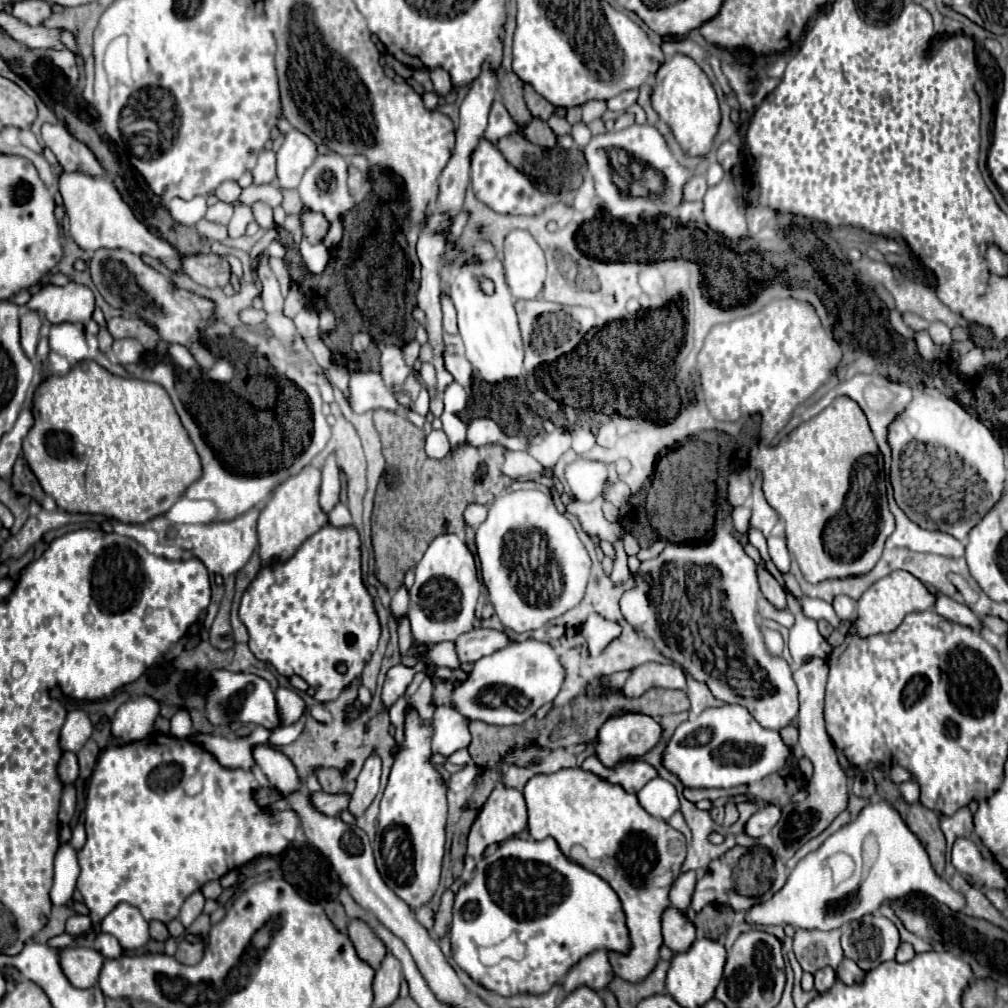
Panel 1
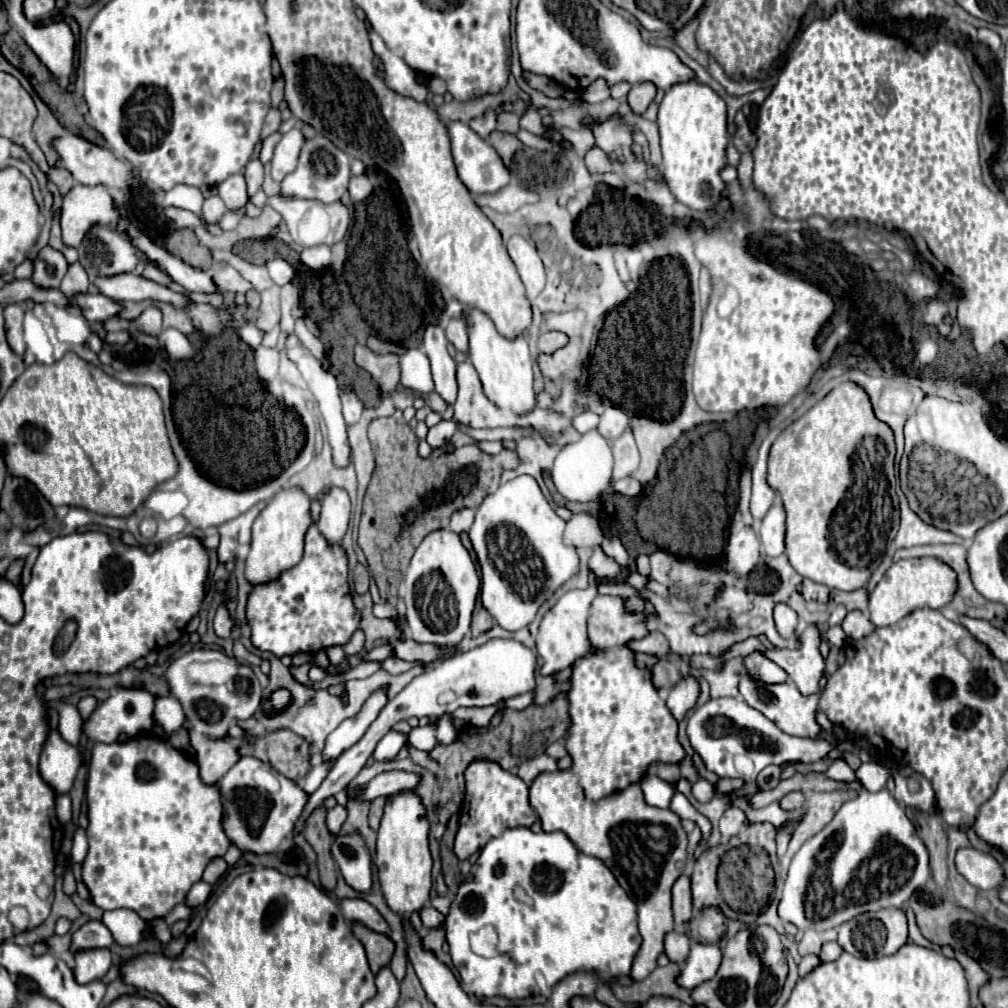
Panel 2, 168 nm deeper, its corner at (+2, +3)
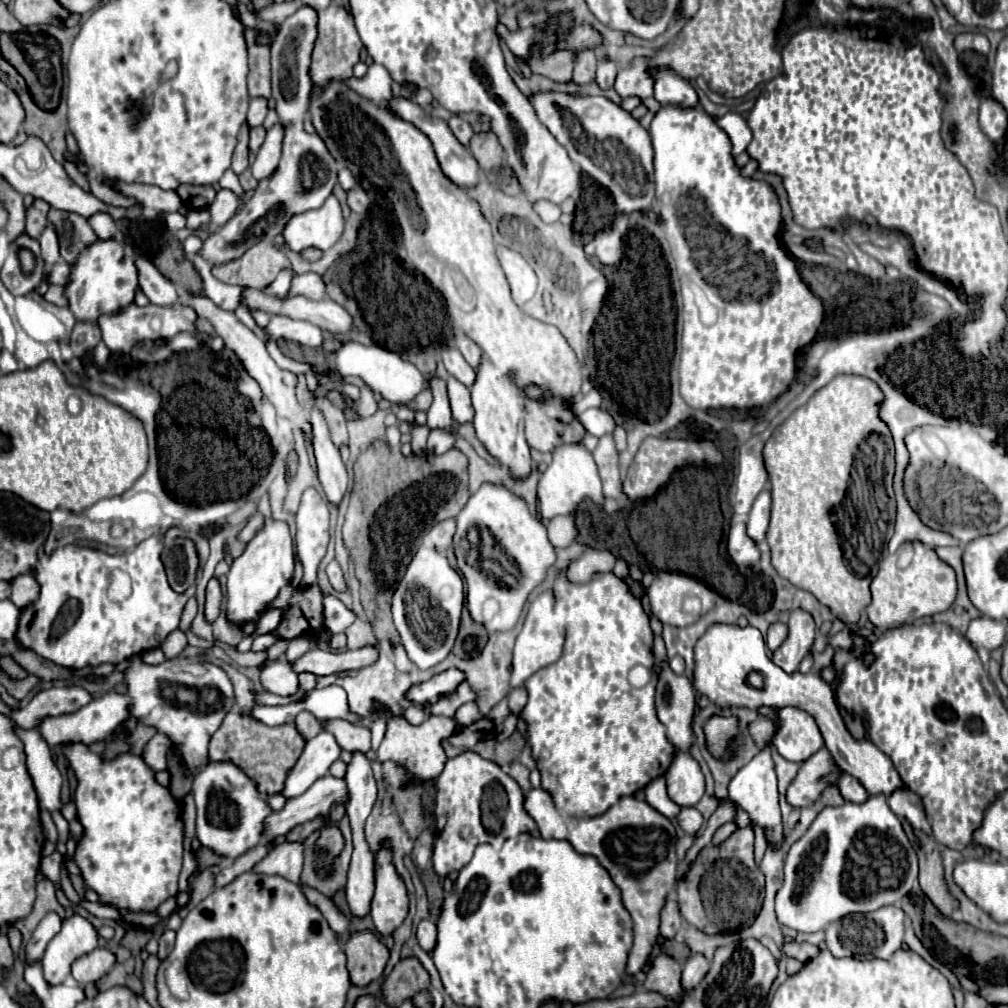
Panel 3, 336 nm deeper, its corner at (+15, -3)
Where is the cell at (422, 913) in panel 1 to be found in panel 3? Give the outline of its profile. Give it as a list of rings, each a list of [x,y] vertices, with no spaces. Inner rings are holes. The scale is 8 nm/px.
[[[424,919],[418,923],[418,929],[416,929],[416,937],[418,937],[418,943],[424,951],[432,951],[434,945],[436,945],[436,923],[432,923],[430,919]]]

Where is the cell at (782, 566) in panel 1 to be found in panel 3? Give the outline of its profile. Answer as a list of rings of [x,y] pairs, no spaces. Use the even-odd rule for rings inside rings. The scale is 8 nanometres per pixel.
[[[764,489],[758,495],[758,499],[754,501],[752,511],[748,515],[748,523],[746,523],[748,537],[752,537],[752,541],[756,541],[756,545],[766,541],[768,523],[770,523],[770,491]]]

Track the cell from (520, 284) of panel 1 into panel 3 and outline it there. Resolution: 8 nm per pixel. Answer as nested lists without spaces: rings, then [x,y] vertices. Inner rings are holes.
[[[500,245],[496,249],[496,253],[498,253],[498,259],[506,273],[506,279],[510,283],[512,299],[516,301],[518,307],[522,307],[528,299],[532,299],[532,295],[536,291],[536,285],[538,285],[536,273],[518,251],[512,251],[512,249]]]

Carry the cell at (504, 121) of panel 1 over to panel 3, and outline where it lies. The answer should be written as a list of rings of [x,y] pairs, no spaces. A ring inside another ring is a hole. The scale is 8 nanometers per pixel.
[[[454,115],[454,117],[448,121],[448,125],[450,125],[452,133],[456,135],[456,139],[458,139],[462,145],[468,145],[470,137],[474,135],[474,131],[472,131],[470,123],[468,123],[468,121],[464,121],[464,119],[460,119],[458,115]]]

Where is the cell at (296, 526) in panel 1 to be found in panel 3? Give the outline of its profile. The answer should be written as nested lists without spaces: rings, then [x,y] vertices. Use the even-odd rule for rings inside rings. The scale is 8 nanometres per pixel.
[[[266,521],[262,529],[252,537],[252,541],[246,543],[244,553],[232,561],[232,567],[228,571],[228,583],[226,583],[226,597],[228,597],[228,619],[232,623],[244,623],[246,619],[254,619],[260,611],[266,609],[266,605],[278,595],[278,591],[292,579],[294,573],[294,539],[290,535],[290,527],[284,521]]]

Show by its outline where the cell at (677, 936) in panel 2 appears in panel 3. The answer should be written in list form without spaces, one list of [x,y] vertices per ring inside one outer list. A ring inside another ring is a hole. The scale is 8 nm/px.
[[[658,953],[652,959],[648,969],[648,977],[644,981],[648,991],[658,991],[668,999],[680,999],[682,985],[680,985],[680,963],[666,953]]]

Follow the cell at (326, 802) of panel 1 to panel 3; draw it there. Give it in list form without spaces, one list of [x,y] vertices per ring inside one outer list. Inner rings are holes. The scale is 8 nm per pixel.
[[[228,761],[208,763],[208,767],[194,777],[192,793],[198,809],[196,837],[204,847],[226,859],[236,859],[262,841],[264,821],[268,815],[272,815],[272,809],[268,801],[260,797],[254,781],[244,775],[242,769],[236,769],[236,765]]]

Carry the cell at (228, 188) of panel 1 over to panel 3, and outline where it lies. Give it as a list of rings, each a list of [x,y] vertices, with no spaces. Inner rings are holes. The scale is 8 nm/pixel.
[[[220,189],[214,197],[214,201],[208,205],[208,211],[212,215],[212,223],[216,227],[224,225],[236,213],[238,205],[240,205],[240,199],[230,189]]]

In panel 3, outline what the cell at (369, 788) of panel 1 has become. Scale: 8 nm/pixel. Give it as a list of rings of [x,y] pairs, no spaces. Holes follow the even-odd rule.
[[[284,841],[274,847],[264,861],[260,861],[254,871],[264,875],[280,875],[292,883],[300,883],[304,865],[304,845],[298,841]]]

